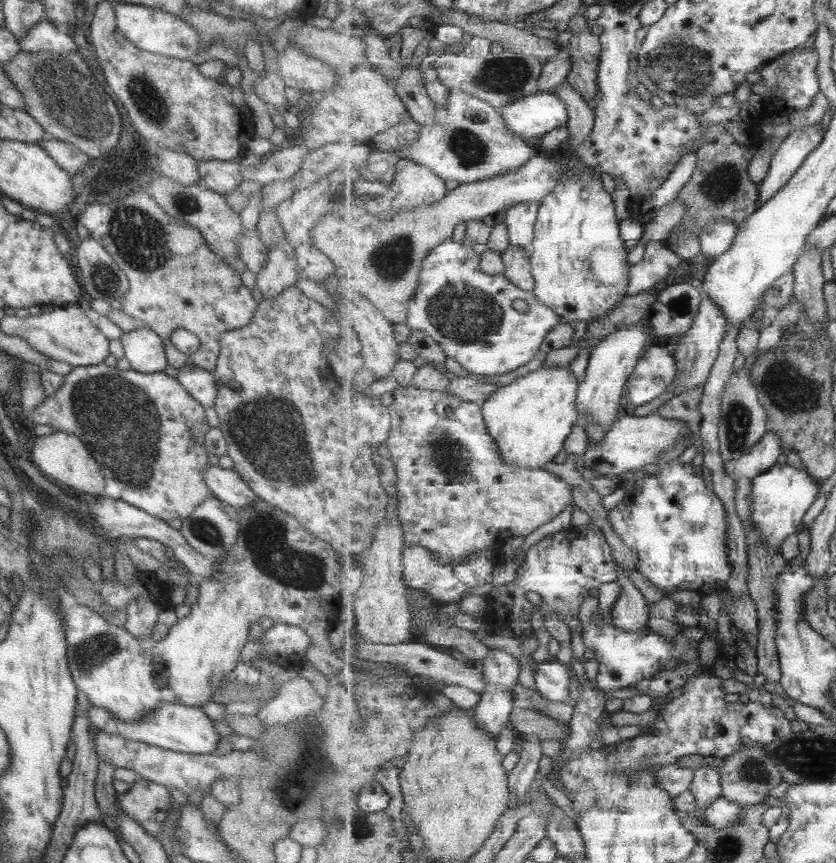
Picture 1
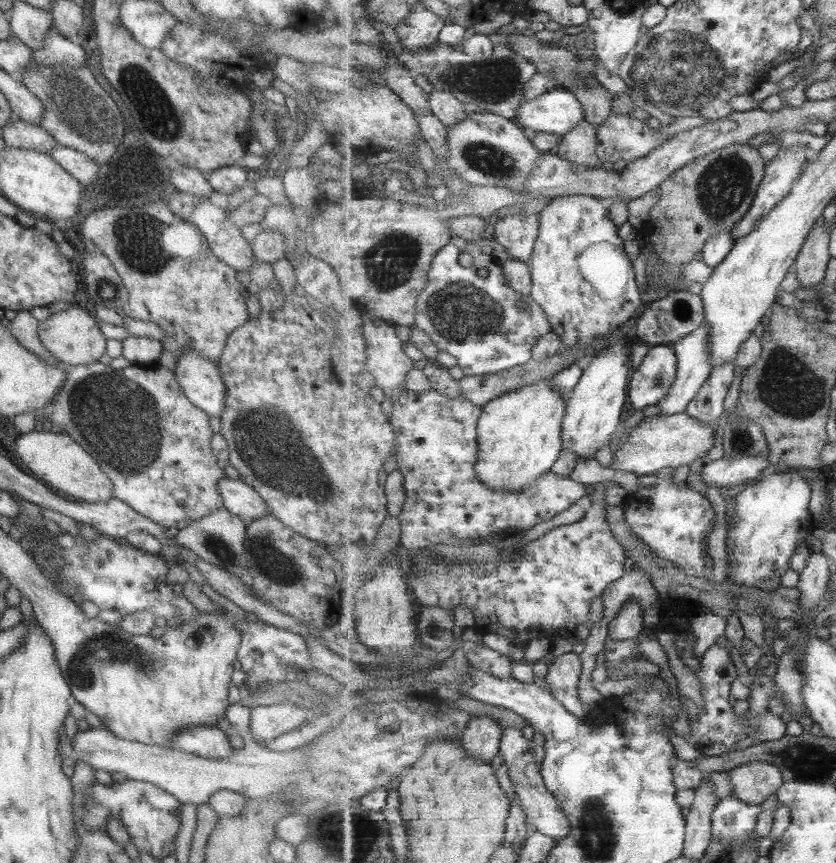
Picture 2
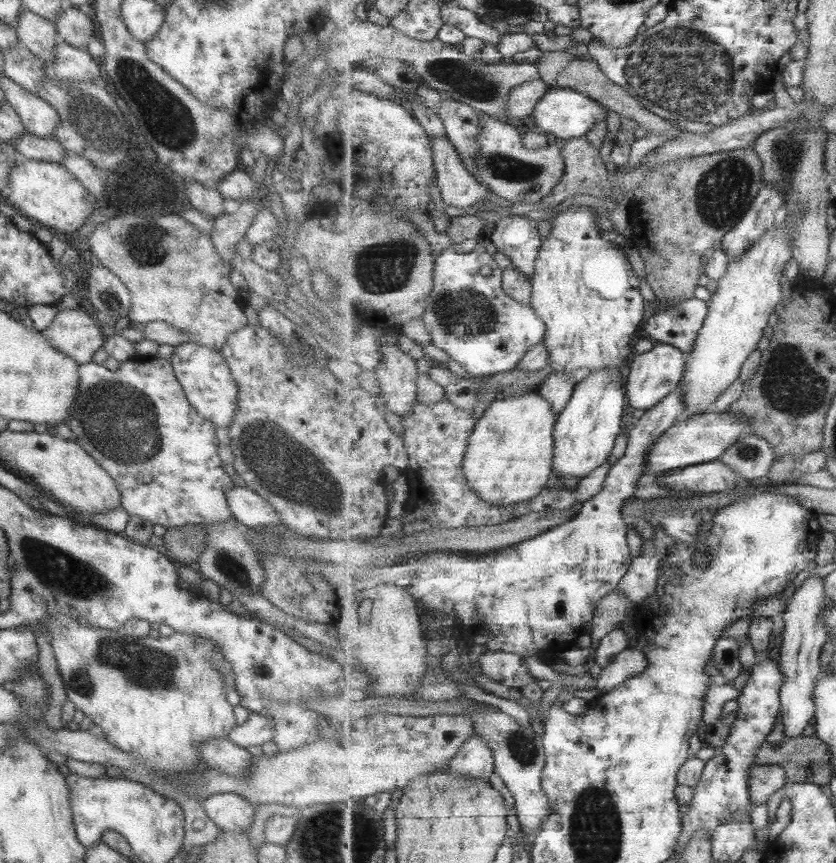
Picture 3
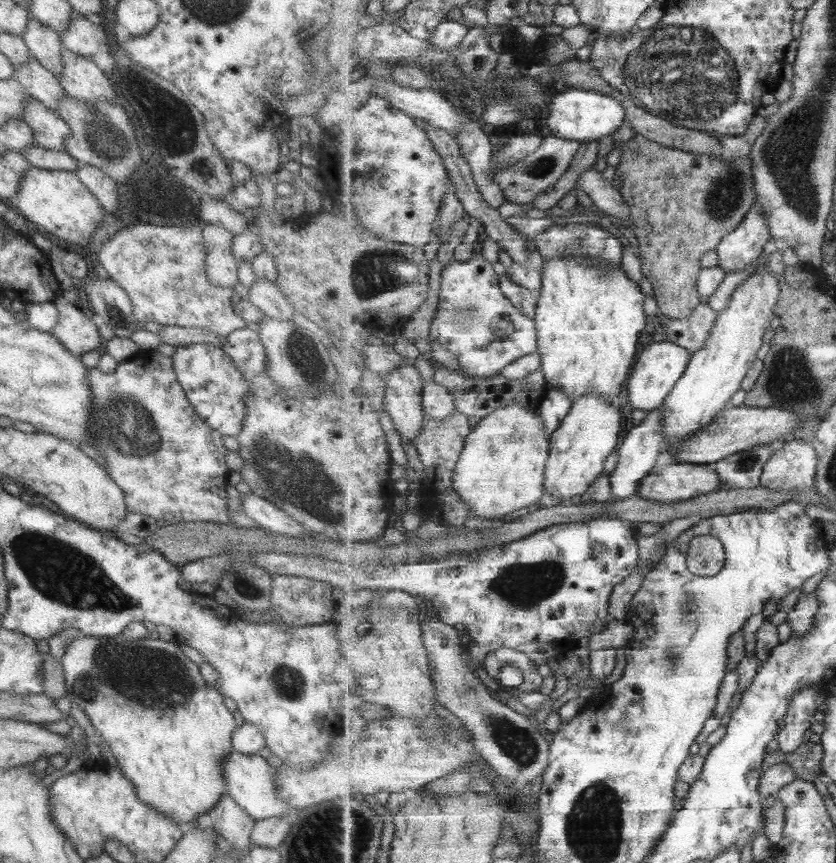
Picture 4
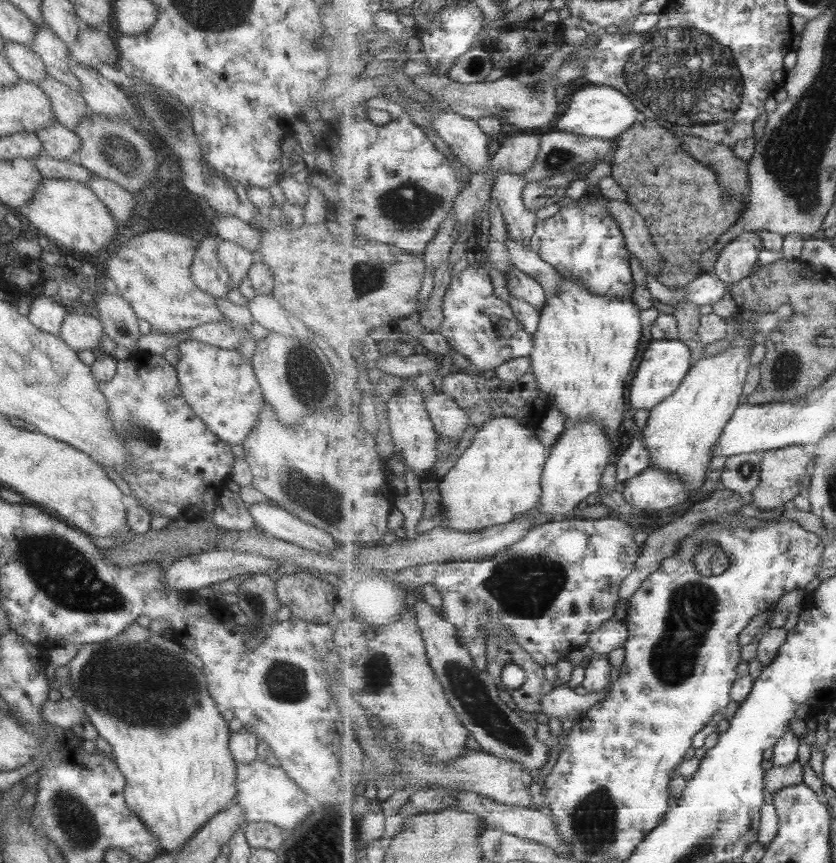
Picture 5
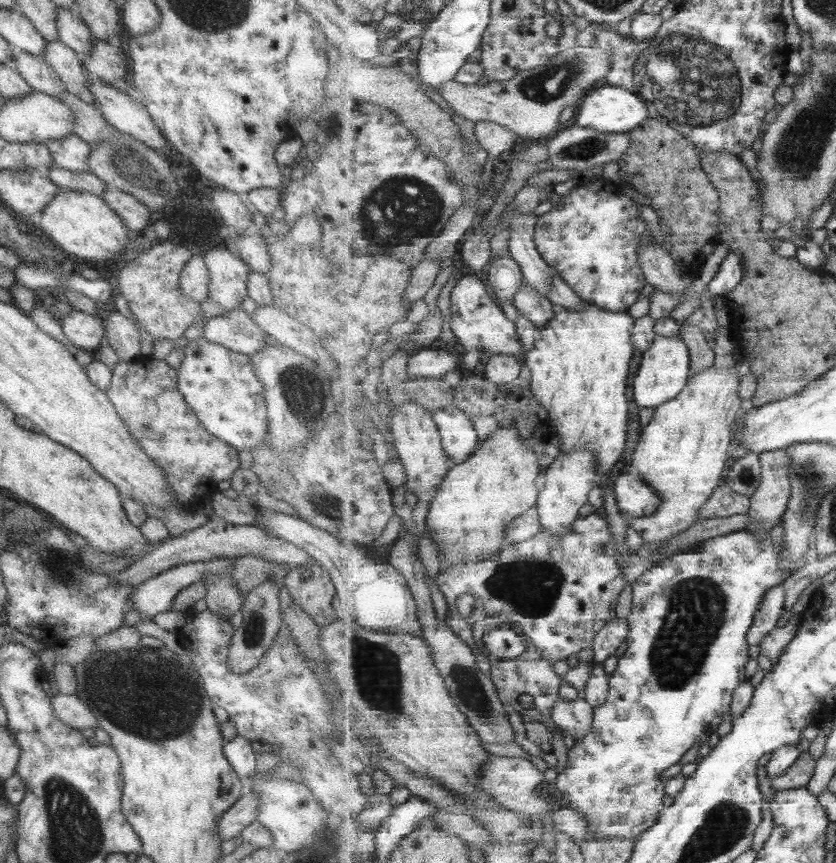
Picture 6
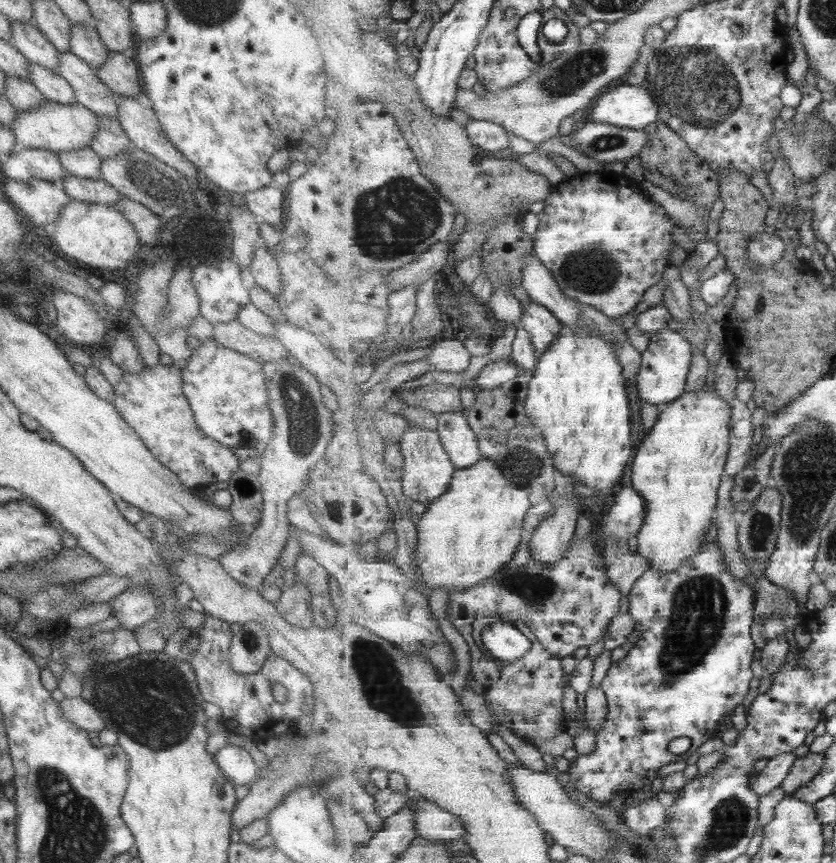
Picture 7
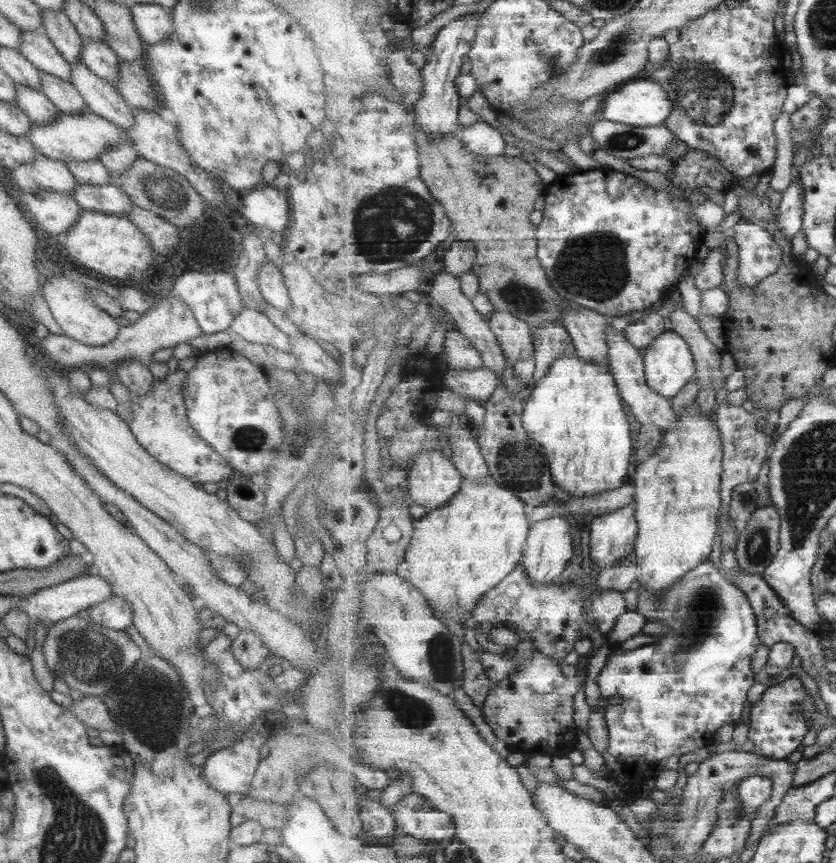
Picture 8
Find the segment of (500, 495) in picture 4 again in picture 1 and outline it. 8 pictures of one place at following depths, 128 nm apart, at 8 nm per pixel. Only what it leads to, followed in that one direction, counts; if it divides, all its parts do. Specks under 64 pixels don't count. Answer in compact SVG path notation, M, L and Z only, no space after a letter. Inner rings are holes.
M541 367L537 371L514 380L507 386L499 387L489 399L483 402L482 411L487 429L499 446L500 455L505 463L509 463L511 467L526 469L543 469L547 467L547 463L551 463L553 458L563 450L567 436L573 432L573 428L579 420L577 400L580 384L570 367Z

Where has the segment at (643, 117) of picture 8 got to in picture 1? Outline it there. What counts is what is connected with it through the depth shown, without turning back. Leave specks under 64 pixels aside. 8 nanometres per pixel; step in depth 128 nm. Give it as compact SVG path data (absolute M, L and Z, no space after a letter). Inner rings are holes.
M550 92L523 97L499 110L511 132L523 140L542 138L548 132L567 125L570 112L567 104Z

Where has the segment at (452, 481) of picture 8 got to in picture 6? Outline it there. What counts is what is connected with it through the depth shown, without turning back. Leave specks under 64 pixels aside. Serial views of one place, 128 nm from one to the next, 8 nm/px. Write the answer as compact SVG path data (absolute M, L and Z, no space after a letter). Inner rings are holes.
M405 403L405 405L400 405L396 409L395 413L389 414L389 419L394 434L394 446L406 468L407 491L427 502L431 502L431 499L439 490L439 485L443 483L443 479L453 468L454 463L445 453L442 434L435 422L433 413L423 405L417 405L417 403Z

